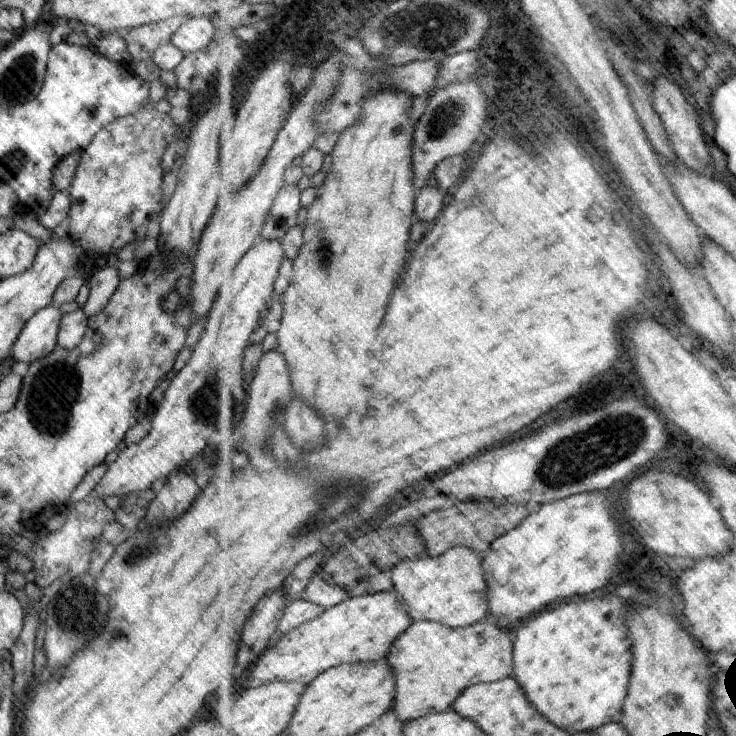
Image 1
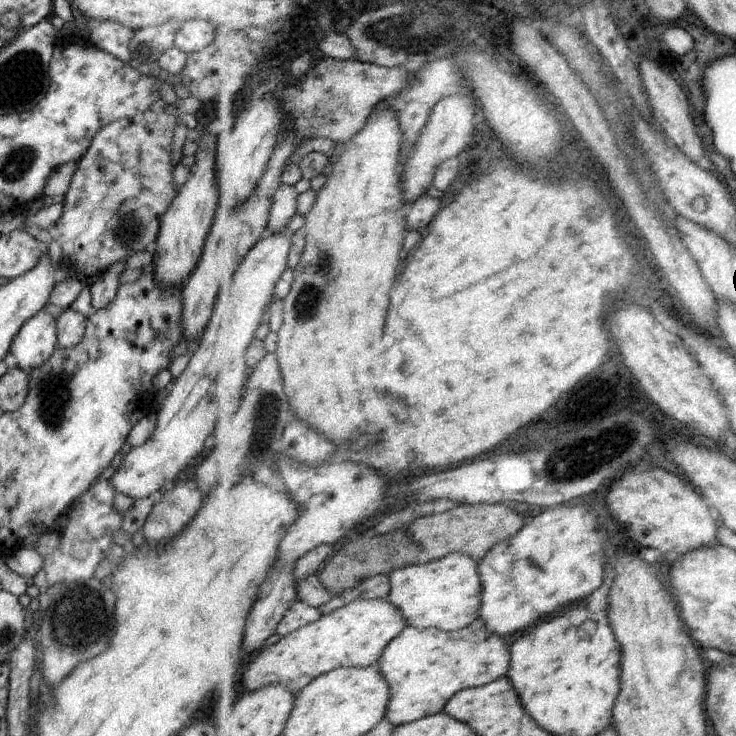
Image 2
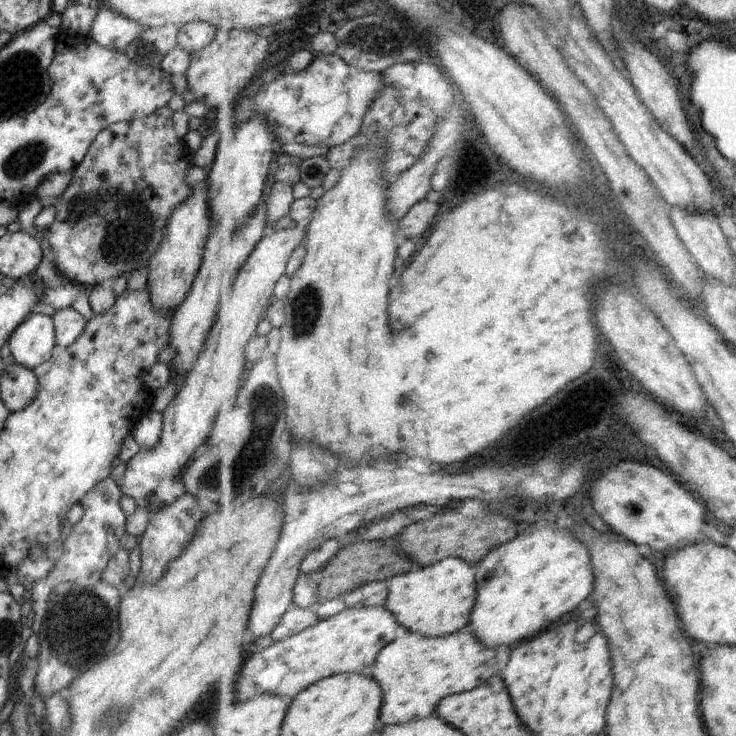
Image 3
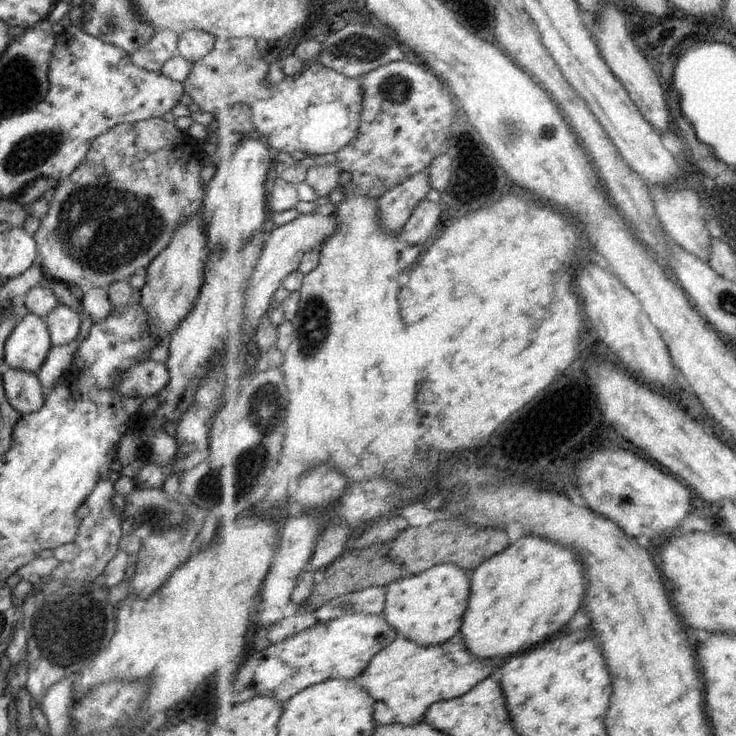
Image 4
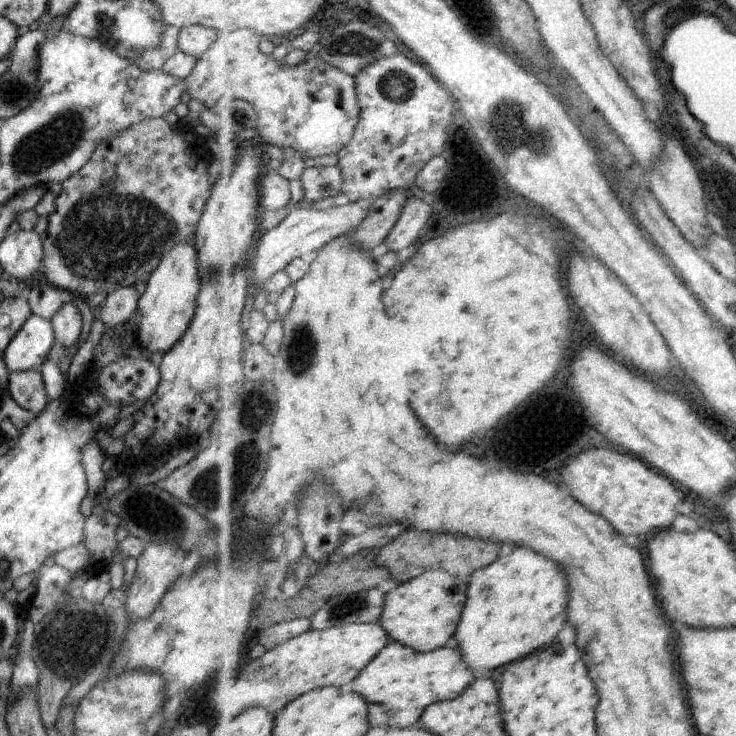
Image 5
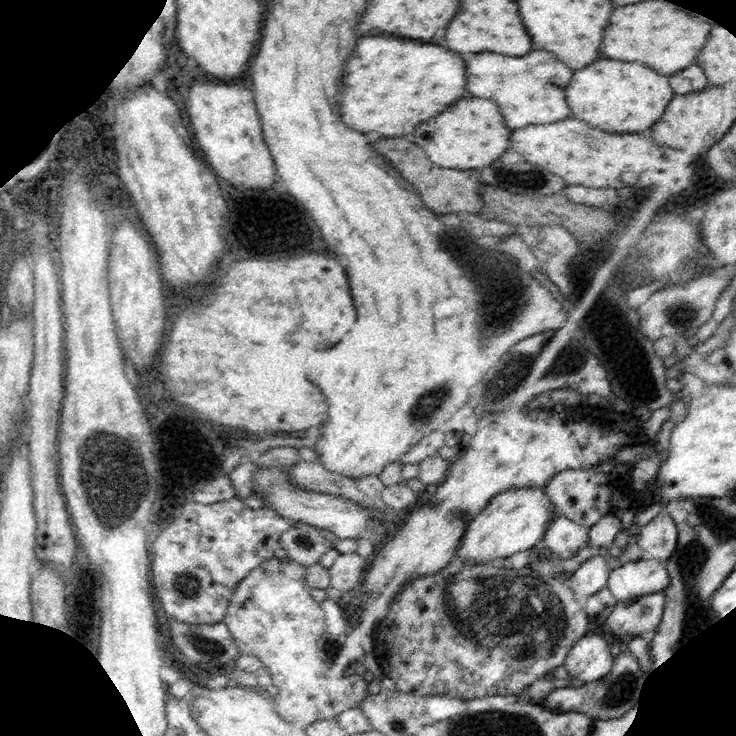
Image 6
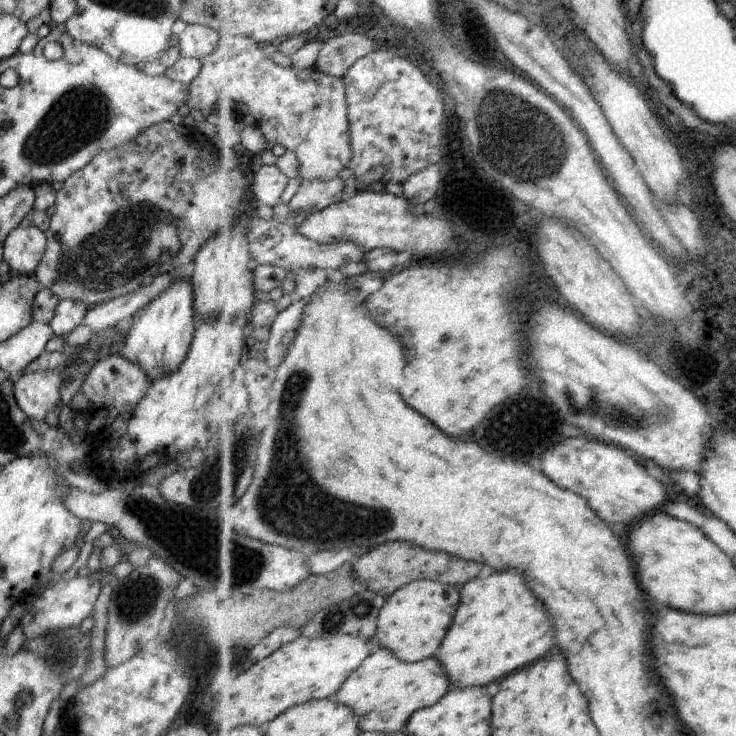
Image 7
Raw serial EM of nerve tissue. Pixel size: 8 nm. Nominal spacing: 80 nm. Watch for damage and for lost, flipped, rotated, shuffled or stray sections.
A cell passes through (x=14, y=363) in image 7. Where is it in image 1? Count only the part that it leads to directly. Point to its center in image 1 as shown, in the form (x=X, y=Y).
(x=39, y=337)

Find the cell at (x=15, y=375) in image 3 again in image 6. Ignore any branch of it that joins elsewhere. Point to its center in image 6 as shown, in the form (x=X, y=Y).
(x=658, y=538)

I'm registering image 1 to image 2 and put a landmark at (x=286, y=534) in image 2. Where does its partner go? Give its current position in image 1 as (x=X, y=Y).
(x=286, y=534)

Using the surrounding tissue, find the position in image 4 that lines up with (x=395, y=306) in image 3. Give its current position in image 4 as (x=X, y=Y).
(x=407, y=305)

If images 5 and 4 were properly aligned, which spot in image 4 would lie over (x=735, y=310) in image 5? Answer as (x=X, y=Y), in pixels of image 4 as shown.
(x=723, y=301)

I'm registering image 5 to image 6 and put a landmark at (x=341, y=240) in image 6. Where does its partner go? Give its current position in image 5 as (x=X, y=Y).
(x=462, y=459)

